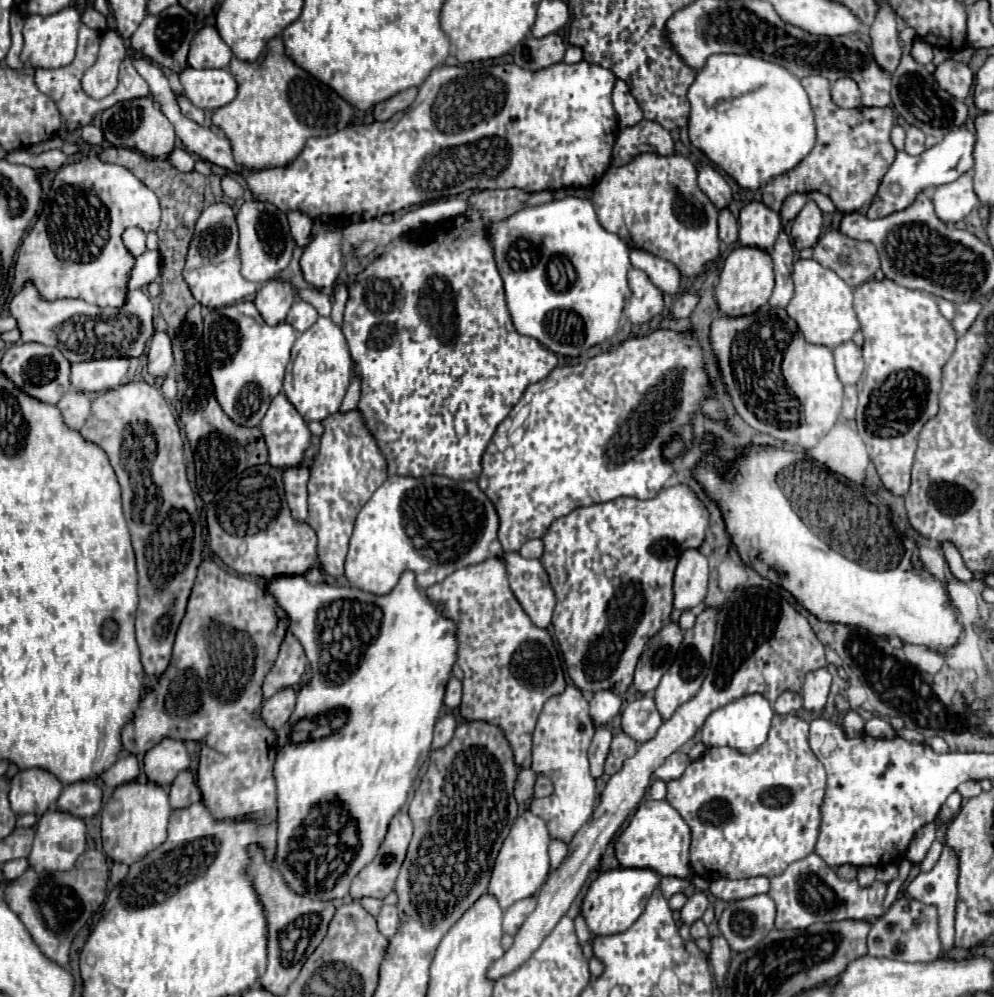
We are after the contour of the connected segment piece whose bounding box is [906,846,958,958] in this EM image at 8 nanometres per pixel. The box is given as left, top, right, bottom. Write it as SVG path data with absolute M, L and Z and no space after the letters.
M944 846L938 864L930 872L920 872L906 888L908 896L938 908L942 958L954 948L954 910L956 910L958 866L956 854Z

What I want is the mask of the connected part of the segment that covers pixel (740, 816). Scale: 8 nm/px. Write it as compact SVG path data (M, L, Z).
M776 714L768 740L756 752L742 754L728 746L706 748L706 752L686 768L682 778L668 782L666 800L690 826L690 868L696 876L706 880L740 880L750 876L772 878L782 874L788 864L814 852L820 830L824 786L824 766L808 746L808 722L794 714Z

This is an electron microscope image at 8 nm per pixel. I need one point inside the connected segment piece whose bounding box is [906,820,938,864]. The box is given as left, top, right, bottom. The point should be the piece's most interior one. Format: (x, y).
(925, 836)

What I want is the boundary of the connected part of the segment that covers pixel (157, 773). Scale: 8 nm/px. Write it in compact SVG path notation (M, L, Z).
M164 738L144 754L144 772L150 782L168 786L180 770L190 766L190 756L180 740Z

